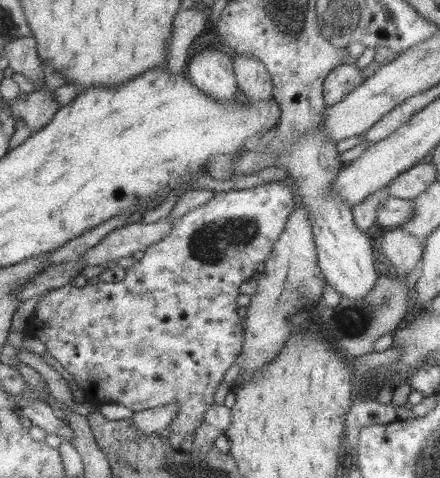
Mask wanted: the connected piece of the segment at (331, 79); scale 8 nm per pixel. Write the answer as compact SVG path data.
M341 64L324 80L324 101L327 106L341 102L354 88L365 82L362 69L354 64Z

